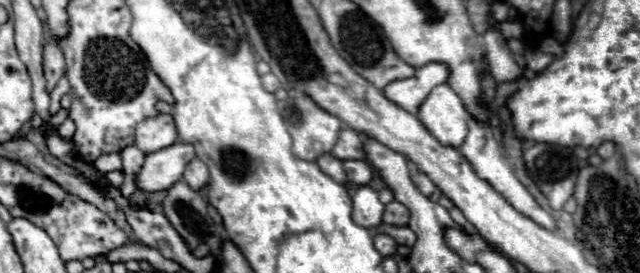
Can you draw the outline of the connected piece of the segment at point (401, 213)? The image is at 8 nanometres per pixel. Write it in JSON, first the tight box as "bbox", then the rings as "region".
{"bbox":[384,200,410,226],"region":[[[394,200],[394,202],[390,202],[390,204],[386,206],[386,210],[384,210],[384,222],[386,222],[386,224],[406,226],[408,220],[410,220],[410,212],[408,212],[408,208],[406,208],[402,202]]]}

